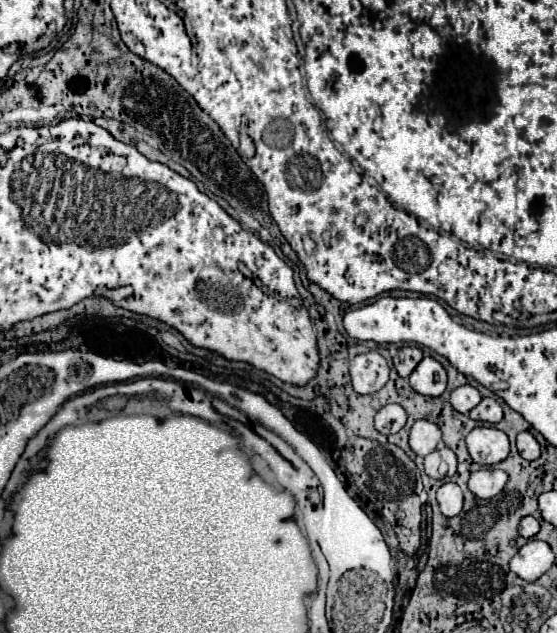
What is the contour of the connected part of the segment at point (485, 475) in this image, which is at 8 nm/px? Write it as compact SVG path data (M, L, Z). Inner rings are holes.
M481 469L481 471L471 473L467 485L469 485L469 489L471 489L471 493L473 493L475 497L491 499L491 497L495 497L497 493L501 493L501 489L505 487L507 479L509 479L509 477L507 477L505 471L499 471L499 469L493 469L493 471Z

